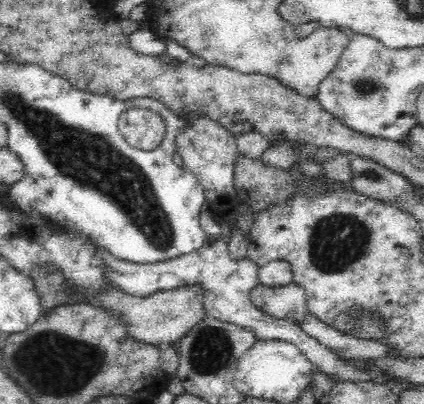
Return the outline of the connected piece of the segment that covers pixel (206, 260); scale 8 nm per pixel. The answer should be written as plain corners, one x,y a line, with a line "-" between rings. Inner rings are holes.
222,234
218,239
212,238
202,249
192,253
184,254
176,258
168,258
167,261
154,262
149,264
131,263
114,258
106,249
100,248
99,254
105,264
109,278
115,286
118,286
129,295
147,296
156,291
167,291
177,286
188,286
197,284
205,292
205,309
207,315
224,322
237,324
242,328
249,328
256,335
257,340
282,339
295,344
304,353
304,356
311,362
314,368
318,368
327,376
340,382
370,382
378,385
393,386
396,379
386,375
381,366
378,366
376,359
346,361
338,358
332,350
322,346
314,337
306,334
299,325
287,320
277,319
262,311
250,303
248,294
258,282
258,269
256,263
244,258
234,260
227,251
227,242
-
372,361
370,366
367,362

